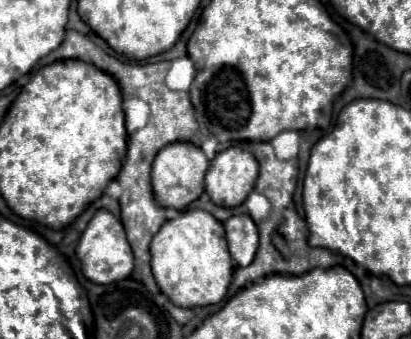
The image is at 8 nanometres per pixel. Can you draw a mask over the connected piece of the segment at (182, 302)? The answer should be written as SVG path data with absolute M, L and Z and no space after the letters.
M185 210L179 218L167 220L153 236L151 246L153 278L161 292L181 308L219 304L229 288L233 260L227 252L223 224L205 210Z

